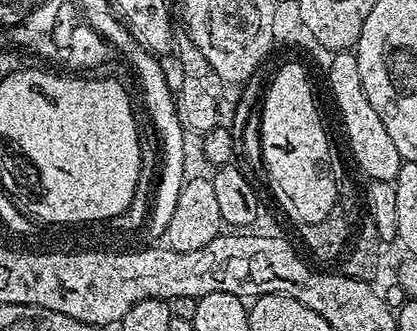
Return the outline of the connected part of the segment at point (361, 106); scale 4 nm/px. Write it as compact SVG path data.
M351 50L337 51L328 63L328 87L332 90L332 99L340 110L340 119L344 122L344 135L348 138L348 147L352 150L352 159L360 166L360 171L368 175L369 180L377 179L391 183L400 172L401 157L390 133L386 133L386 125L382 125L382 117L374 113L374 105L370 105L370 97L366 97L366 89L362 89L362 77L358 77L358 61Z

